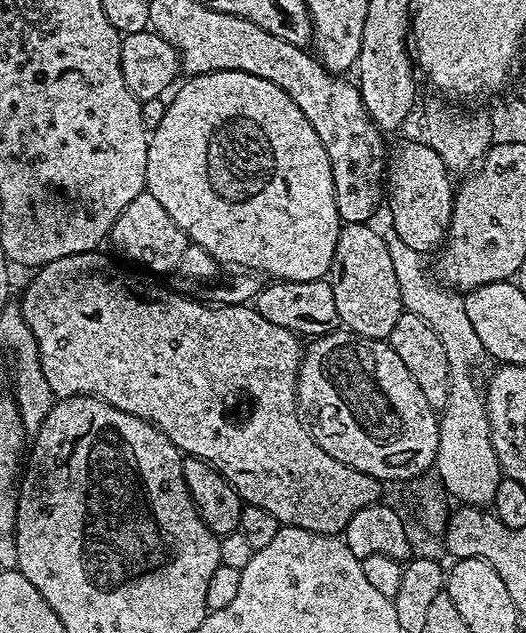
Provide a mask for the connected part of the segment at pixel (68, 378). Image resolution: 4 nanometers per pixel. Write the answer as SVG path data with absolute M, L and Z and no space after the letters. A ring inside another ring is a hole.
M97 250L94 252L83 252L82 254L70 254L66 258L58 258L58 262L50 262L44 265L35 273L36 276L32 280L32 285L24 292L24 301L19 301L19 308L24 320L29 324L30 330L33 331L34 338L38 342L38 354L40 355L42 374L45 375L46 381L50 384L50 390L56 398L66 396L97 396L99 400L105 400L110 406L114 406L118 410L126 410L126 414L134 414L138 418L142 418L146 422L150 422L155 428L160 428L166 434L166 438L170 438L170 442L174 442L174 446L179 448L185 457L193 456L199 460L206 461L210 466L214 466L223 476L230 482L230 486L234 486L234 490L239 494L241 500L245 504L253 504L254 506L262 506L262 510L270 510L270 514L274 514L274 518L280 520L281 525L289 528L305 528L311 532L318 534L326 534L327 536L335 536L343 533L345 526L350 522L350 518L354 518L354 514L358 514L358 510L362 510L366 506L377 503L381 499L380 488L381 481L375 480L370 474L362 474L358 470L354 470L350 466L346 466L342 462L338 462L334 458L330 458L330 454L326 454L326 450L322 450L322 446L318 446L318 442L314 439L311 432L308 431L308 425L302 419L302 413L296 403L296 382L300 379L300 359L304 357L304 348L302 347L301 337L295 332L286 330L282 326L274 326L274 322L266 322L266 318L262 318L262 314L258 314L255 307L246 304L217 304L209 302L203 304L200 300L191 300L188 296L179 296L176 292L171 292L168 288L163 288L160 284L151 284L148 280L143 280L140 276L135 276L132 272L127 272L124 268L119 268L114 261L108 256L103 256L103 251Z

